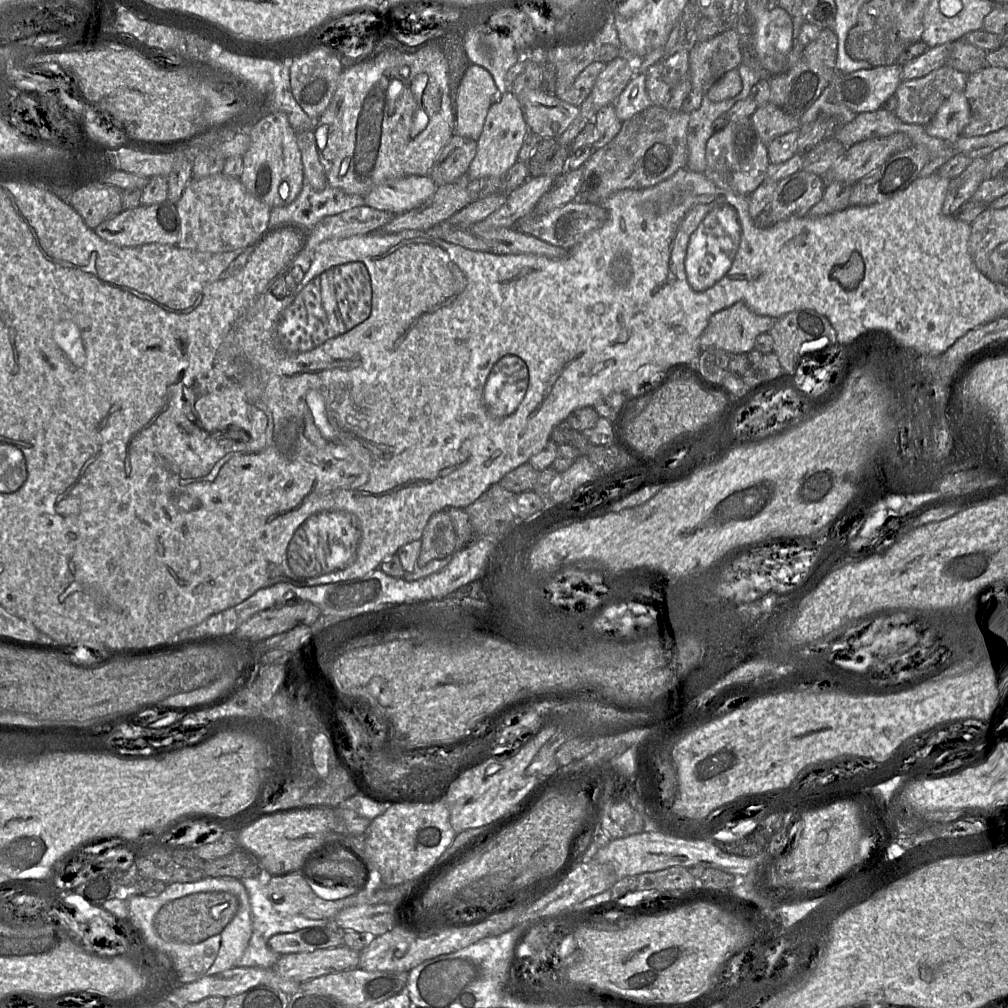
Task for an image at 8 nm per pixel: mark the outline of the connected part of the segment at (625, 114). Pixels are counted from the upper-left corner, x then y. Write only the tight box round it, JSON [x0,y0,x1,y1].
[614,73,652,122]

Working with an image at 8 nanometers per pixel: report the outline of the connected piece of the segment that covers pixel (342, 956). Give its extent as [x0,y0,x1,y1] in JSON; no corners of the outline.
[272,944,360,982]

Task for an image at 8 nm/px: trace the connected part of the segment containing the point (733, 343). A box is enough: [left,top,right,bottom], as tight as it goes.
[700,302,774,354]

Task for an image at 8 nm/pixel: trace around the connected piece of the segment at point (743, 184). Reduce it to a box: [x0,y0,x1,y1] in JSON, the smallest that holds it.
[704,117,769,196]

